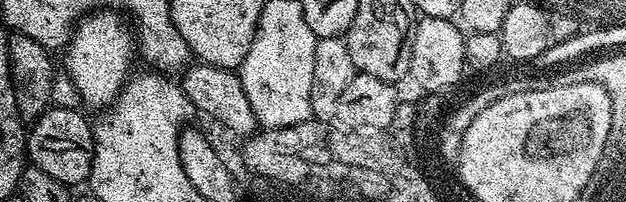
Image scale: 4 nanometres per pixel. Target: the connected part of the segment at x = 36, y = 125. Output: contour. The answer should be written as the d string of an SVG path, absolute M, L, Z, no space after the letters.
M52 105L38 116L26 131L26 159L42 173L50 173L54 181L69 185L83 184L88 178L94 157L93 124L83 115L83 110L75 111L68 105Z

